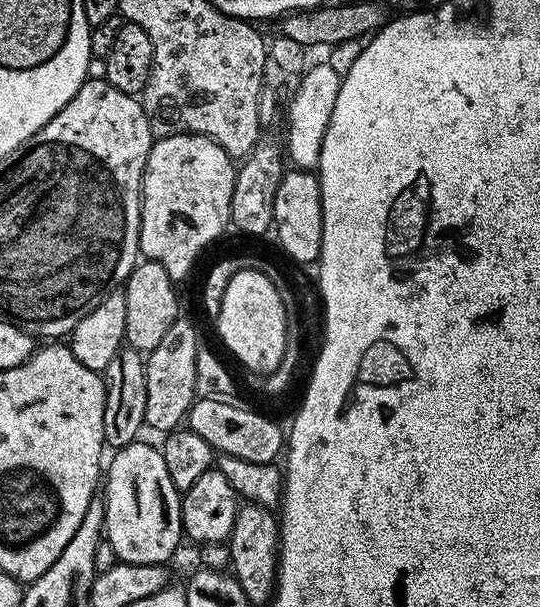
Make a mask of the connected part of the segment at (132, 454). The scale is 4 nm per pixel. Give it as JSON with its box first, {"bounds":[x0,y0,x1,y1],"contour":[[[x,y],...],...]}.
{"bounds":[104,439,182,565],"contour":[[[137,439],[130,445],[123,445],[111,455],[112,462],[106,465],[108,493],[104,497],[104,531],[106,540],[112,544],[117,558],[126,564],[164,565],[176,553],[182,542],[182,519],[180,499],[182,494],[170,483],[170,471],[166,471],[166,459],[159,448],[143,445]]]}

